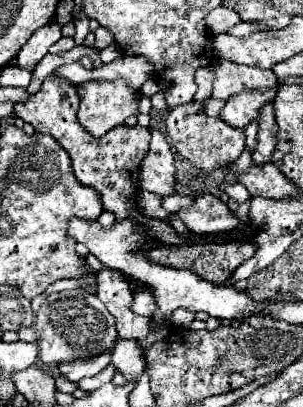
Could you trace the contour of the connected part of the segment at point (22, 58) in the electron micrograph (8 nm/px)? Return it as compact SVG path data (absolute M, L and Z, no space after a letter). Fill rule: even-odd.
M52 21L52 23L44 25L44 27L40 27L40 29L28 39L28 43L20 49L20 53L18 53L18 65L20 65L22 69L32 71L32 69L38 65L38 61L48 53L48 47L54 45L60 37L62 37L62 35L60 35L60 25L58 25L58 23Z

